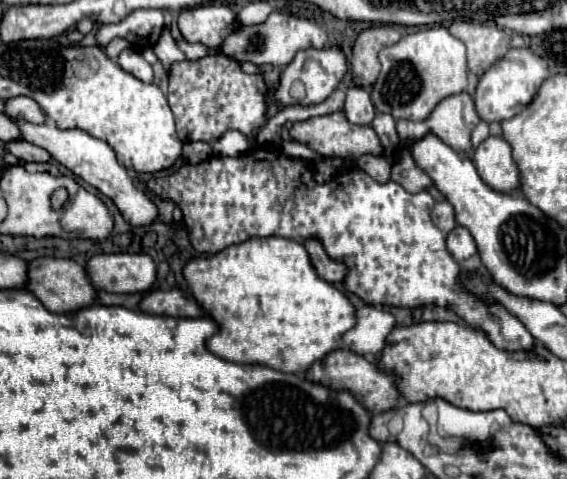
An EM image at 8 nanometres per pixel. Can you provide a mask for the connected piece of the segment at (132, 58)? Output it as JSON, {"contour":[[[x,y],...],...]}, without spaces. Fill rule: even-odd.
{"contour":[[[125,48],[125,50],[119,54],[117,64],[119,64],[125,72],[133,74],[135,78],[139,78],[139,80],[143,80],[143,82],[153,82],[153,68],[151,68],[151,64],[141,56],[139,50],[135,50],[135,48]]]}

